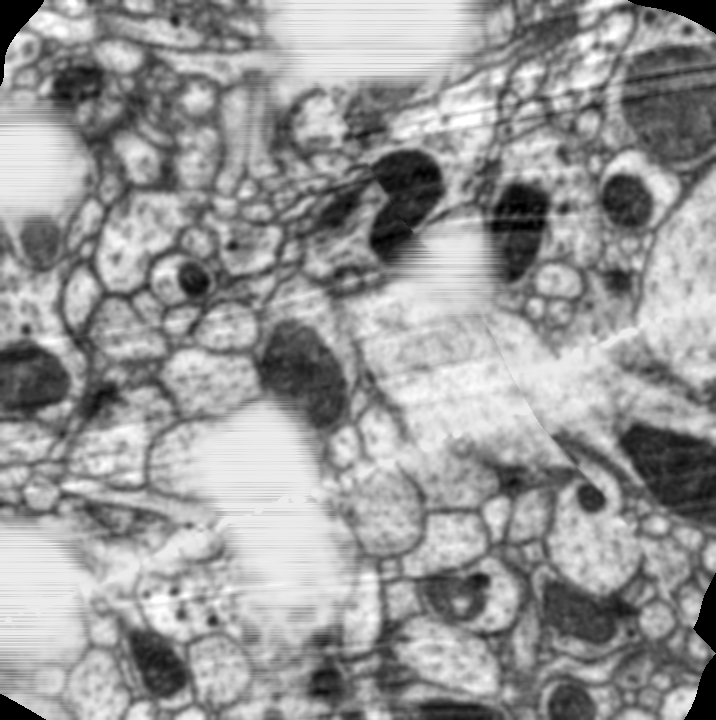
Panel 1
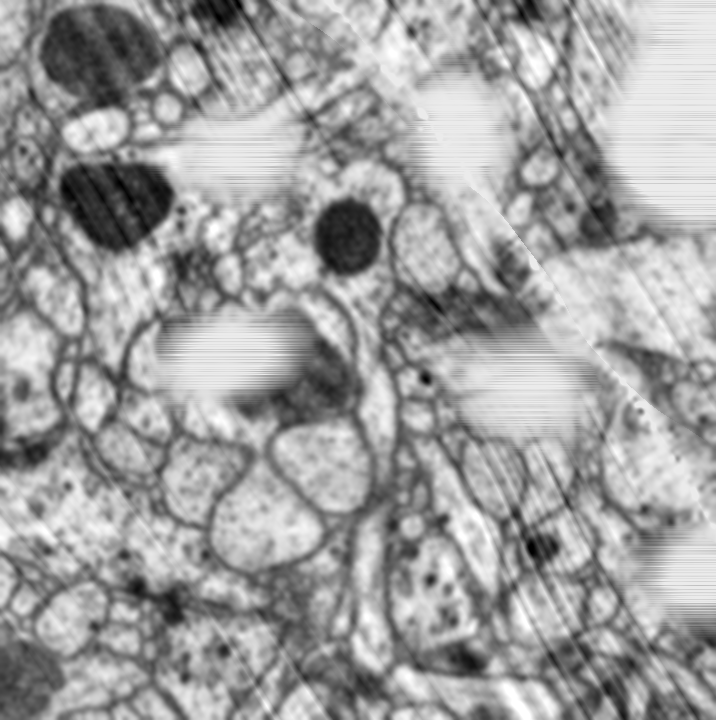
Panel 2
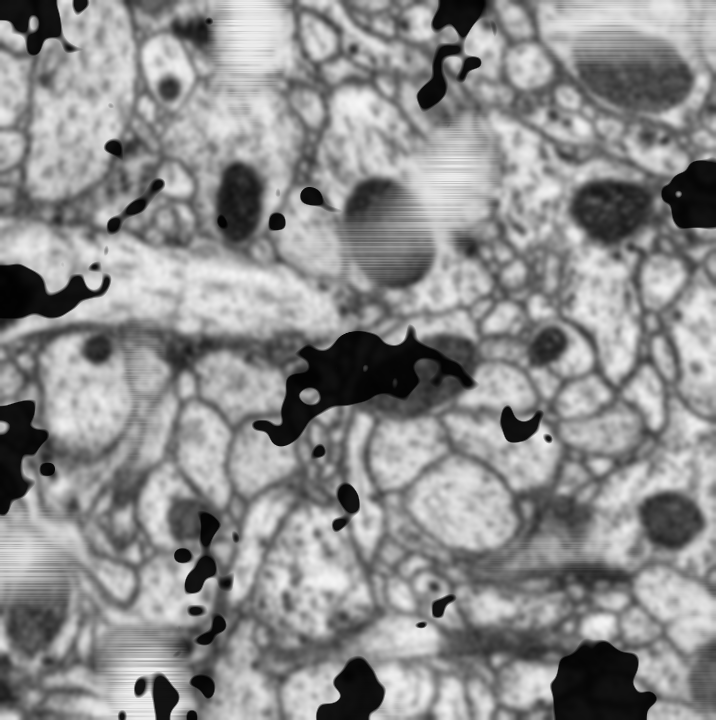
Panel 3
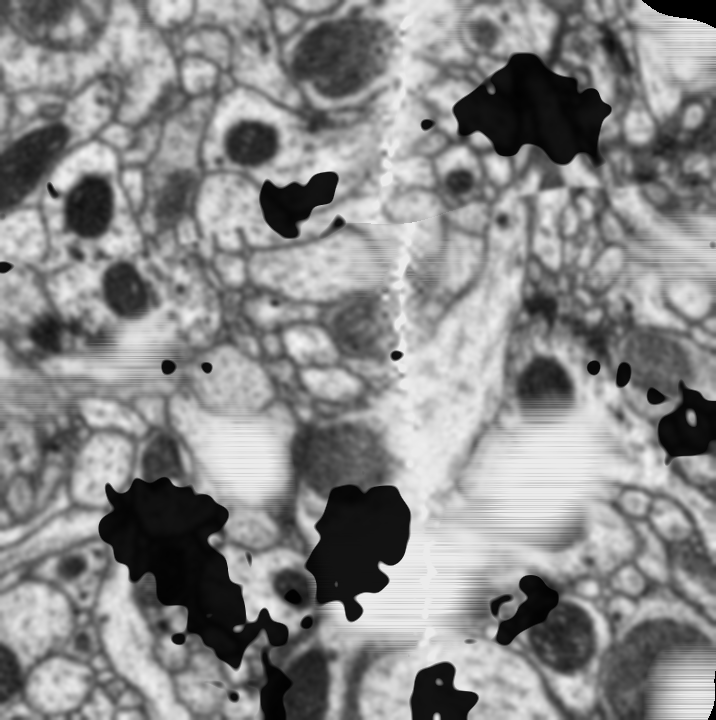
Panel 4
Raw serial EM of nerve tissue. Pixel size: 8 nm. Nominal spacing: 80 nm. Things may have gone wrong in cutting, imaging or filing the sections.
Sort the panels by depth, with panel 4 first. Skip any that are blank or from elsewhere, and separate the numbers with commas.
4, 1, 3, 2

